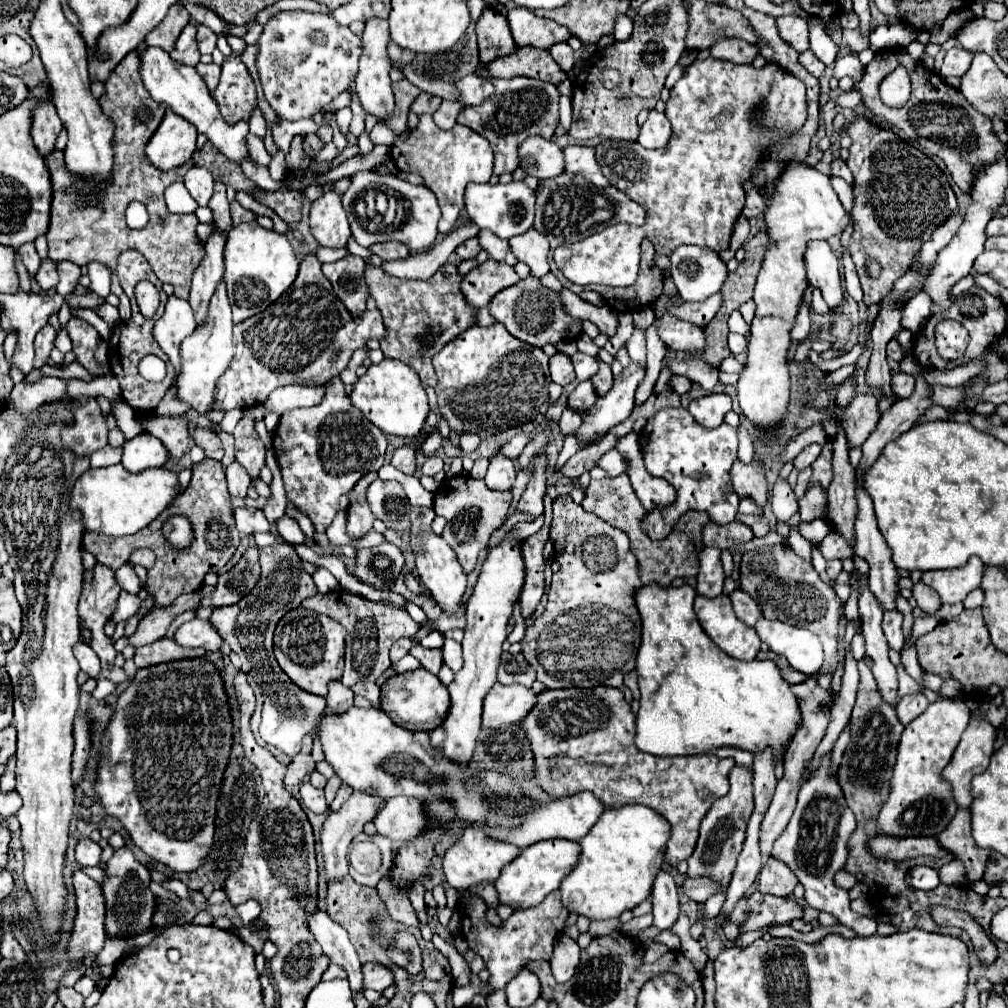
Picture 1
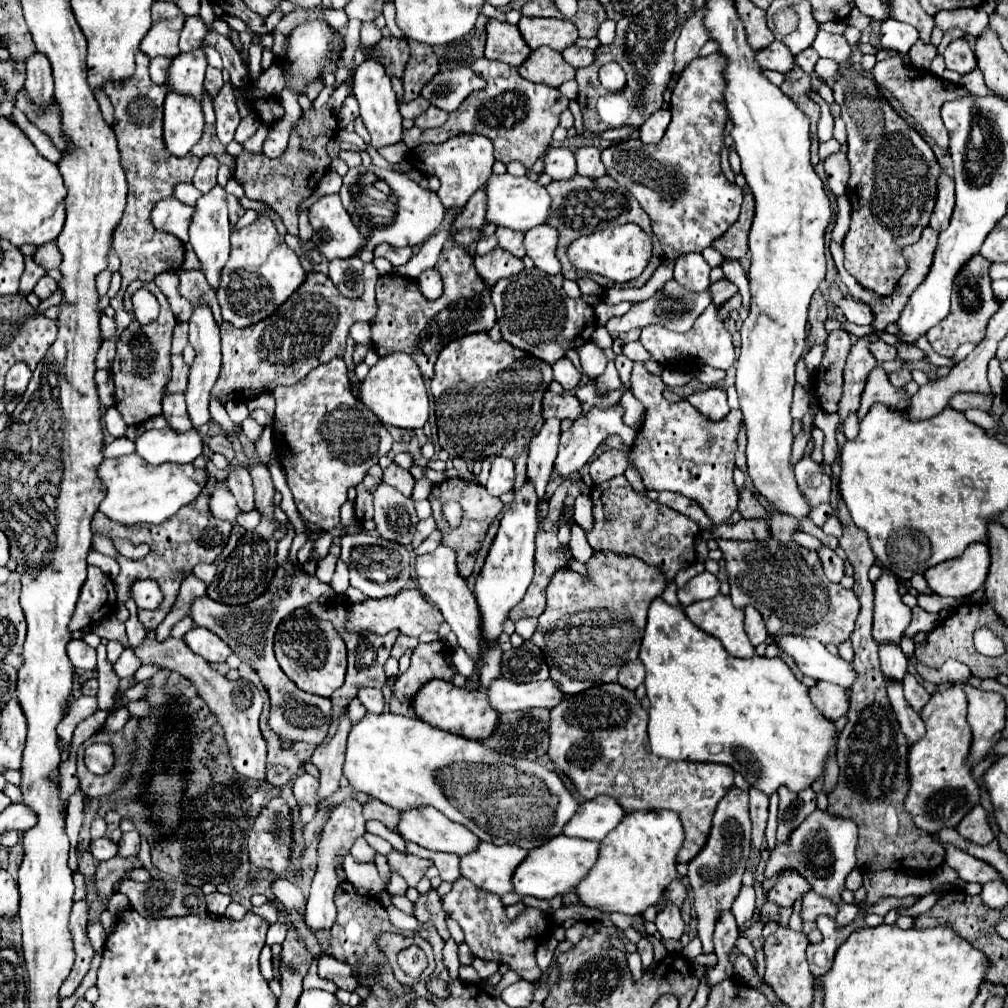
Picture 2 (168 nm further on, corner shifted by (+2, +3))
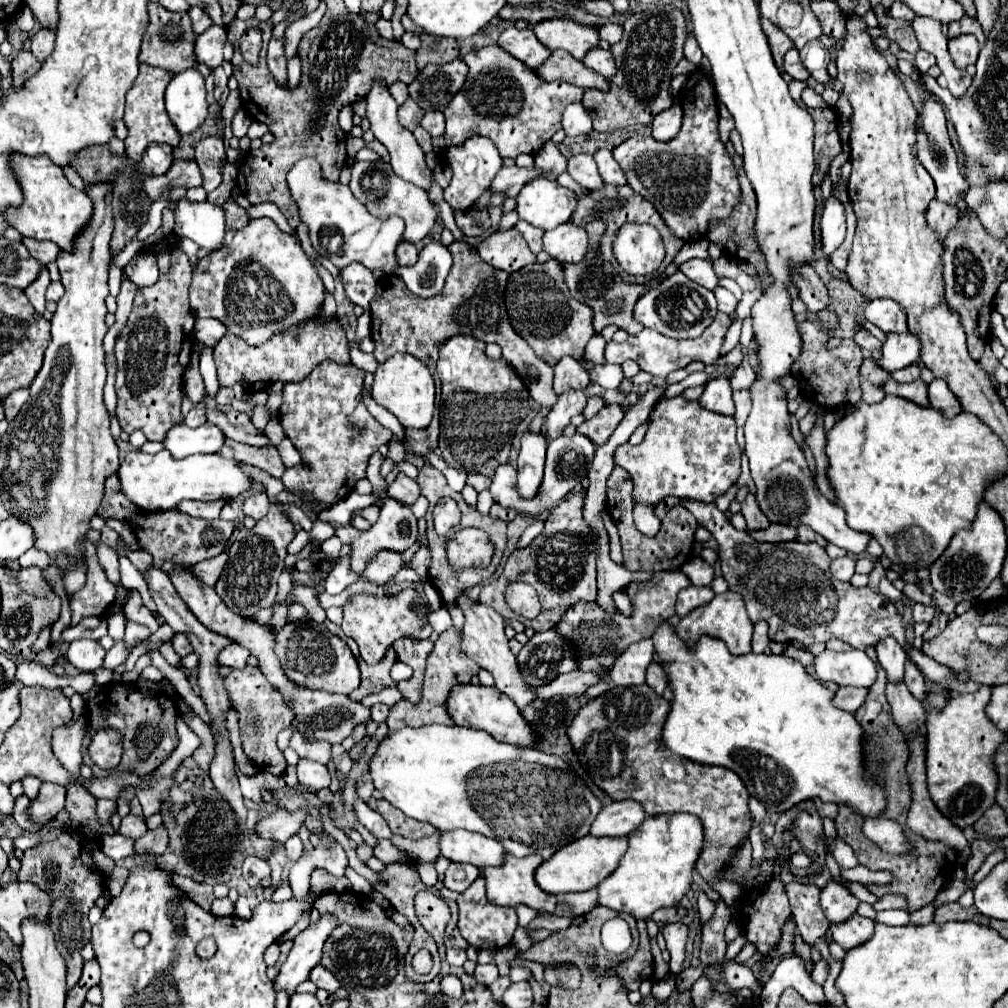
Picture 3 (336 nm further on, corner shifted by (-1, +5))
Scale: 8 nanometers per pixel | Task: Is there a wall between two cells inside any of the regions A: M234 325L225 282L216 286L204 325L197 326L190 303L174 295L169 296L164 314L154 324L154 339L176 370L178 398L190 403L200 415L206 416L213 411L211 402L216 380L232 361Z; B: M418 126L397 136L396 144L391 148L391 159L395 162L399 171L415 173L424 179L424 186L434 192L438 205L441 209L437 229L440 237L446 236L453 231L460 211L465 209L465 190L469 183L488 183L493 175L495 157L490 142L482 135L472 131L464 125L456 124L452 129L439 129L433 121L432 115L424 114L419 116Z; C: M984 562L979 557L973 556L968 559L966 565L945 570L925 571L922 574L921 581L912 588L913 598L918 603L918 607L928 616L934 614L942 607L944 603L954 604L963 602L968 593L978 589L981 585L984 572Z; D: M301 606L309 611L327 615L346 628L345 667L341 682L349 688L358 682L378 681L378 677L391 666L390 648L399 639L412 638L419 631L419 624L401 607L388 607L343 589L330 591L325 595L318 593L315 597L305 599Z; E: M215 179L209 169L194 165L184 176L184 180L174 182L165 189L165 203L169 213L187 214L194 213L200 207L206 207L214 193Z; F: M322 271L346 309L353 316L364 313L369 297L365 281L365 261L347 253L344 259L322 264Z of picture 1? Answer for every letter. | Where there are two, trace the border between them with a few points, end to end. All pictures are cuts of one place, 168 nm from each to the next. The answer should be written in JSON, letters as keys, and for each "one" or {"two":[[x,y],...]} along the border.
{"A":{"two":[[197,326],[179,346],[180,372],[176,379]]},"B":"one","C":{"two":[[921,579],[923,583],[928,584],[937,593],[943,603]]},"D":"one","E":{"two":[[183,180],[183,185],[199,205]]},"F":"one"}

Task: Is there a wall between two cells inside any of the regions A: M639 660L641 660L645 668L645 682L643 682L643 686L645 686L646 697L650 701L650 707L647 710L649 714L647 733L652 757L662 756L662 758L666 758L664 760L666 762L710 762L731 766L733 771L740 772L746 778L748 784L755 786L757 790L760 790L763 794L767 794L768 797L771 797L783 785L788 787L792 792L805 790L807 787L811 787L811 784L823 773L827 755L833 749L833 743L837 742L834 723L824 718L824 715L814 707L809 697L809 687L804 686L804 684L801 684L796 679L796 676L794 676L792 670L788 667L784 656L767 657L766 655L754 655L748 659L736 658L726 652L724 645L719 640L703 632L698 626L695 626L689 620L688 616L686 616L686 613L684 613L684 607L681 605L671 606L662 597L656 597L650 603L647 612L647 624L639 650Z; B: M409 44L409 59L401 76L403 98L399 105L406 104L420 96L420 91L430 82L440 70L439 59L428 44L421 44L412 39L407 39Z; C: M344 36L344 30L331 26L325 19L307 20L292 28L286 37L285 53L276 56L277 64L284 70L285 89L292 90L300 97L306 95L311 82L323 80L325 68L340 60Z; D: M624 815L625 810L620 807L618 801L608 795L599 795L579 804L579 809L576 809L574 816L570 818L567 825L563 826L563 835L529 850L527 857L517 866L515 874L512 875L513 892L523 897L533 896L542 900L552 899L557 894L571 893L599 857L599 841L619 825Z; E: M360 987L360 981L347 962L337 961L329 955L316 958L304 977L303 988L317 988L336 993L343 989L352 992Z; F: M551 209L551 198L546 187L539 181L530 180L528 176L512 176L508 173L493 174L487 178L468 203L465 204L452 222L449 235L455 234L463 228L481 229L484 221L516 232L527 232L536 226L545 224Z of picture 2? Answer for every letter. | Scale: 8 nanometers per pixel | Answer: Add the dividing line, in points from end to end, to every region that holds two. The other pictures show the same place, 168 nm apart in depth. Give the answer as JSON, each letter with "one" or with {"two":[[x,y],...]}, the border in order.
{"A":"one","B":"one","C":"one","D":{"two":[[562,835],[580,838],[598,841]]},"E":{"two":[[319,958],[317,972],[322,977],[330,979],[339,988]]},"F":{"two":[[483,187],[485,203],[485,219]]}}

